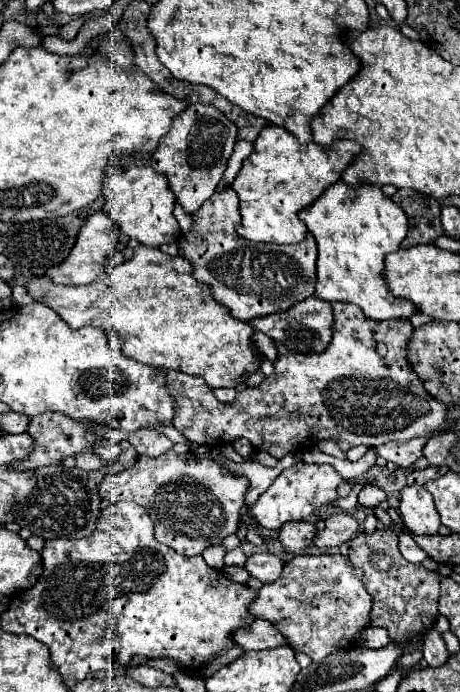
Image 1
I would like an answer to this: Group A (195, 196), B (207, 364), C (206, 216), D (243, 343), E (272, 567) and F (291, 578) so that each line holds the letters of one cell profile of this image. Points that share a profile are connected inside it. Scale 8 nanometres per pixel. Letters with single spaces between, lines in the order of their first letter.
A
B D
C
E
F

